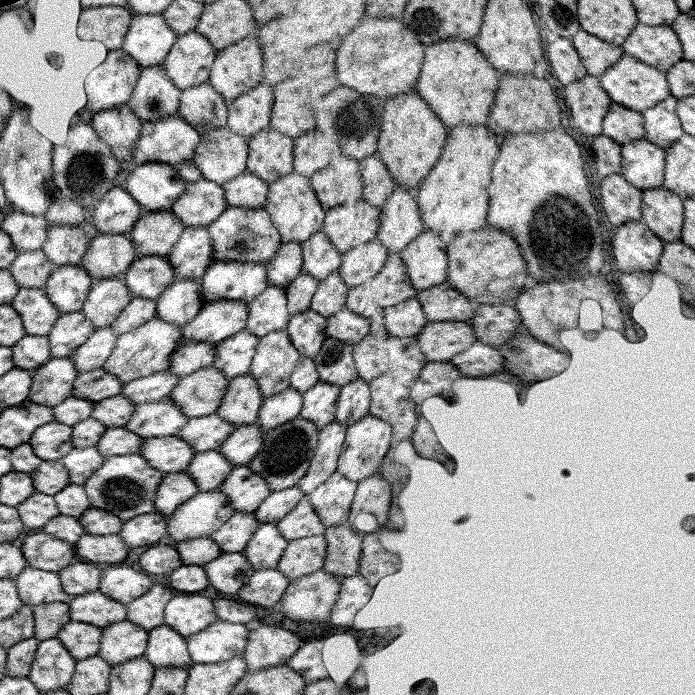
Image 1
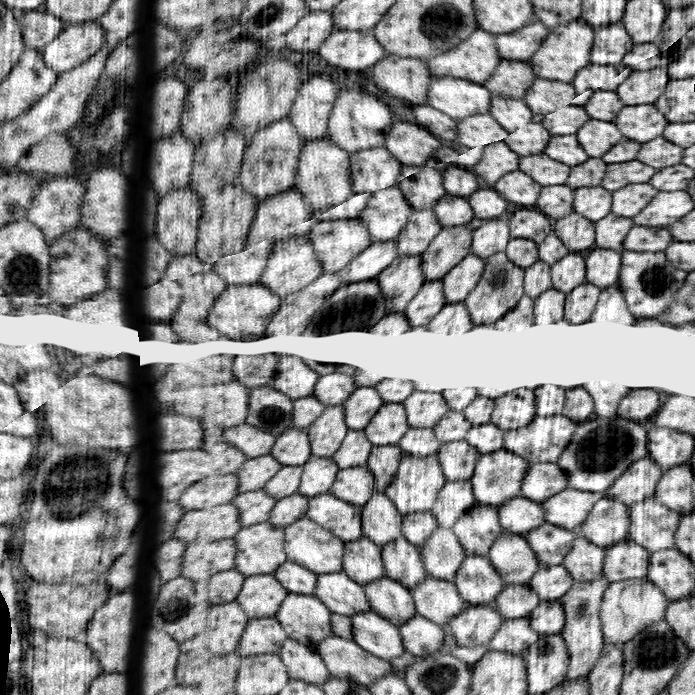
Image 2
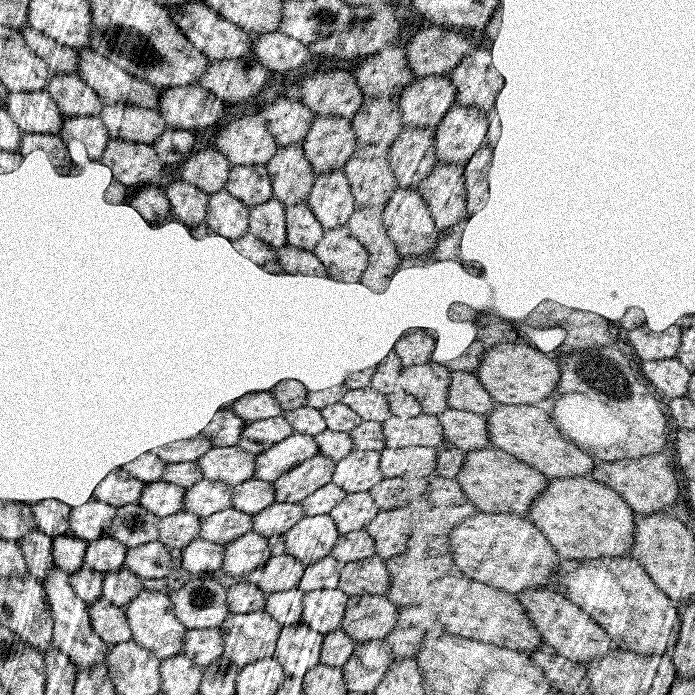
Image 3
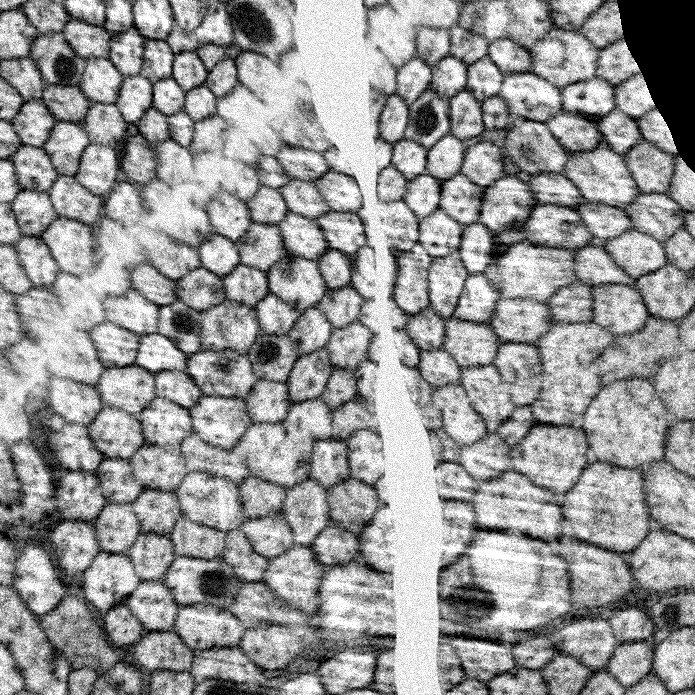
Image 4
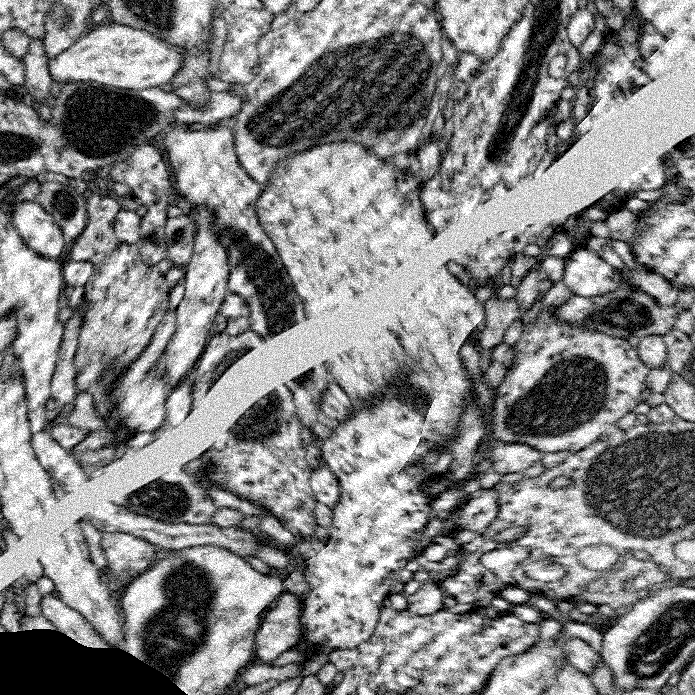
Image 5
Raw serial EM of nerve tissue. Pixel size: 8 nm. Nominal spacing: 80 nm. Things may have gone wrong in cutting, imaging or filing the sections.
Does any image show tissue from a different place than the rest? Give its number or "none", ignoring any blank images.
5

